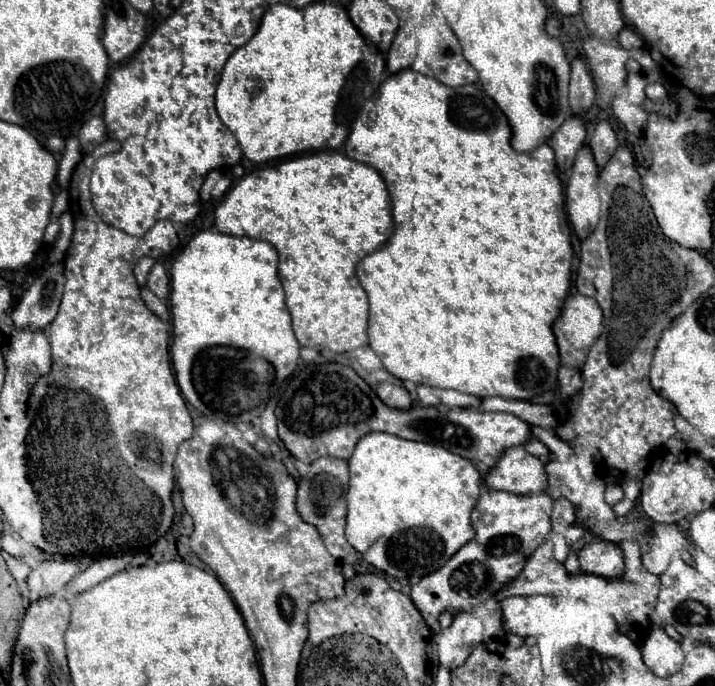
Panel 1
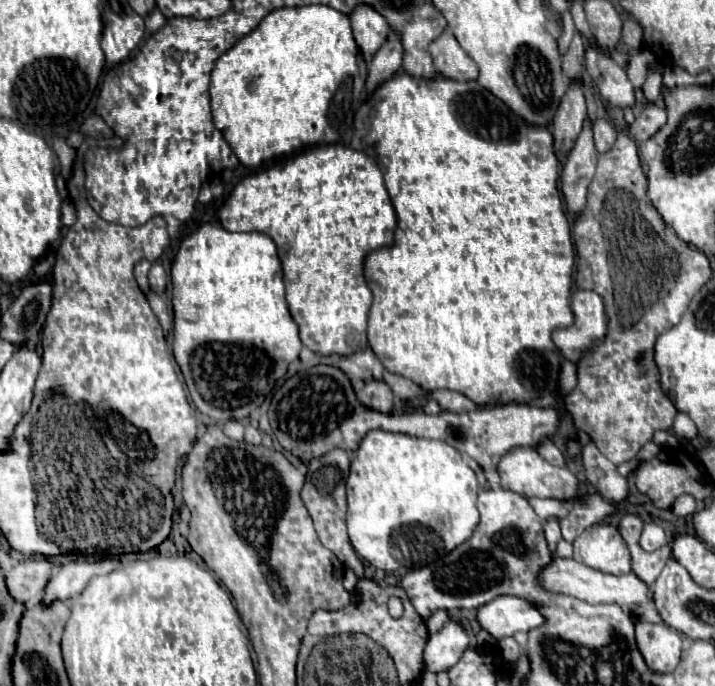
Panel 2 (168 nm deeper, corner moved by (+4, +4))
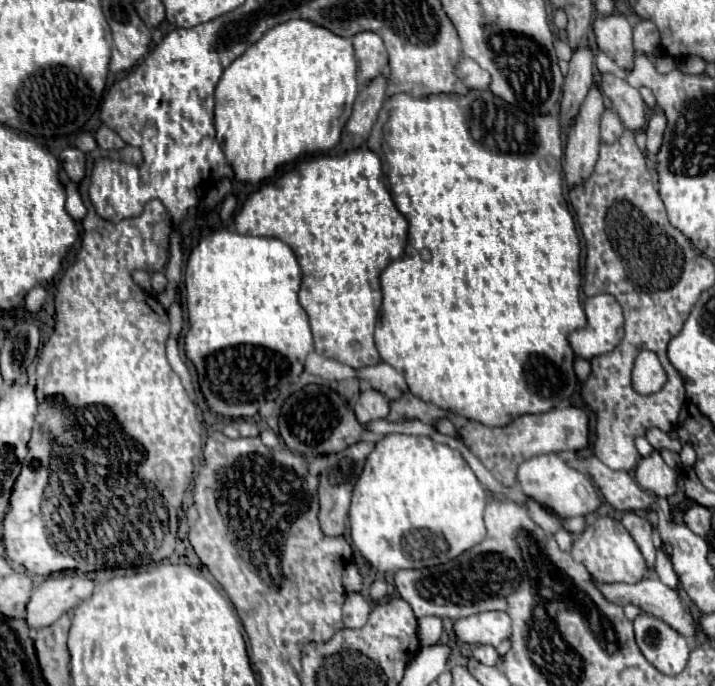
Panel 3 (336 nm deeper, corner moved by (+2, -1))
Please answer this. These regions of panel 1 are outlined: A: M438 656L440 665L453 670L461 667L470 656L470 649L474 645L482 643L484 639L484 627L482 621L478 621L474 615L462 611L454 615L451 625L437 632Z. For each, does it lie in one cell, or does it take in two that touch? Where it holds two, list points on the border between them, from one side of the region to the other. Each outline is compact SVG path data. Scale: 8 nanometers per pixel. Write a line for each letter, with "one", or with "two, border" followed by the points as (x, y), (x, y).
A: one

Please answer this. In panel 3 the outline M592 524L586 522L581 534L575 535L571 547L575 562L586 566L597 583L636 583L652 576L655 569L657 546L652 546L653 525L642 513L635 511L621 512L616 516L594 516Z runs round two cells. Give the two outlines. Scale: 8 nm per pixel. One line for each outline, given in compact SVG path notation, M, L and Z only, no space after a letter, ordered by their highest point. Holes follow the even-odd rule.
M621 512L619 518L622 525L626 527L626 530L632 534L637 542L647 565L654 571L657 553L657 546L652 546L652 539L655 540L652 533L654 526L640 512Z
M608 514L592 519L595 519L592 524L586 522L584 531L574 536L571 553L575 562L586 566L594 581L602 584L636 583L652 576L653 570L647 565L637 542L622 525L620 518Z

